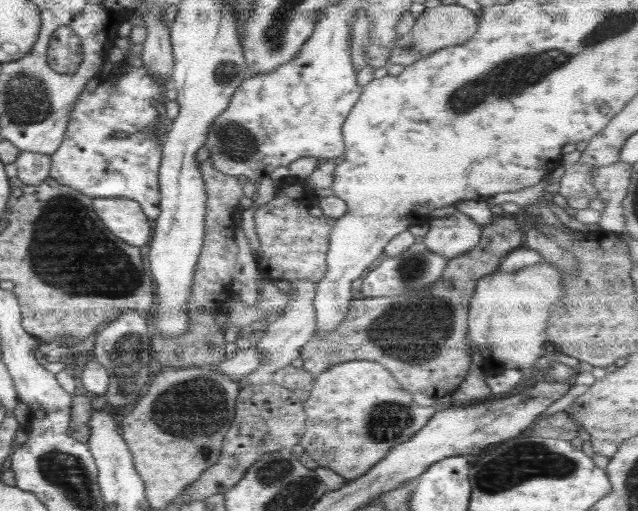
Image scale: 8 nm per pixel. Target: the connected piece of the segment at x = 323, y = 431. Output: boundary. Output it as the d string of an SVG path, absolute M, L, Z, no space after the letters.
M360 360L323 370L315 378L310 398L302 406L305 429L300 446L318 467L334 470L347 481L368 472L393 446L410 440L440 409L435 404L418 405L386 368L376 362Z

